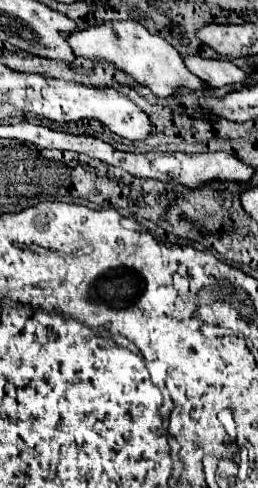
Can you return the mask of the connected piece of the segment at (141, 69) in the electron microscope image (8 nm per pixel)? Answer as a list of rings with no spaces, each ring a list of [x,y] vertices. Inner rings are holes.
[[[127,20],[127,22],[107,22],[101,26],[91,26],[87,30],[73,32],[67,36],[73,52],[77,56],[89,58],[93,62],[107,60],[117,70],[125,72],[131,80],[135,80],[141,86],[147,86],[157,98],[171,98],[181,92],[181,88],[187,88],[189,92],[197,92],[201,88],[209,88],[201,80],[197,80],[195,74],[189,72],[185,66],[181,54],[177,48],[173,48],[167,40],[163,40],[157,34],[147,32],[139,22]]]

